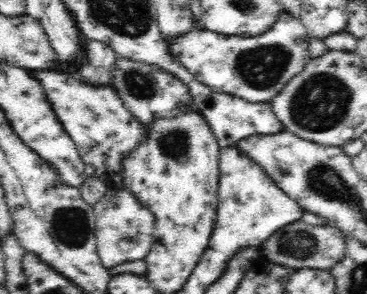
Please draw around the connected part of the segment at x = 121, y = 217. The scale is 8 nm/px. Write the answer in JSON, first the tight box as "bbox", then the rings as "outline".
{"bbox":[92,188,154,271],"outline":[[[109,188],[105,196],[92,206],[96,216],[96,241],[102,265],[109,271],[124,262],[143,260],[152,254],[154,214],[129,194],[127,189]]]}

